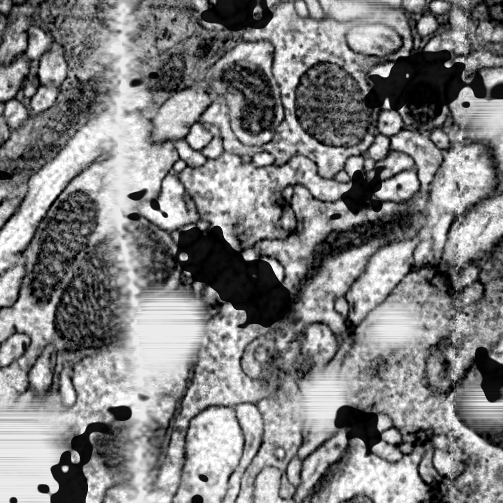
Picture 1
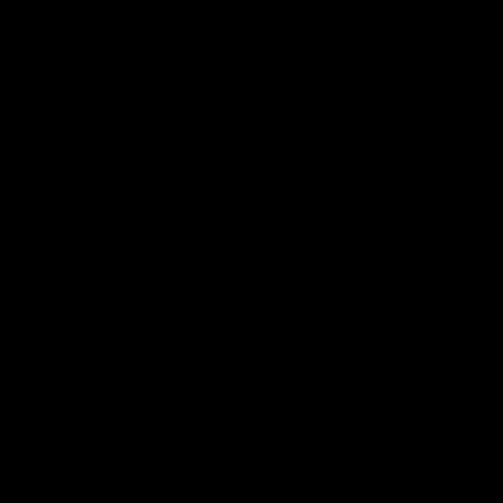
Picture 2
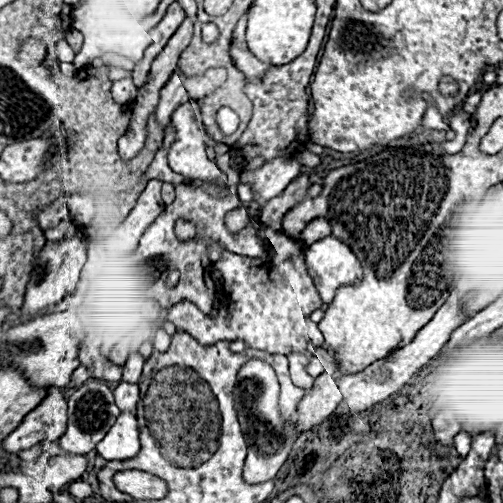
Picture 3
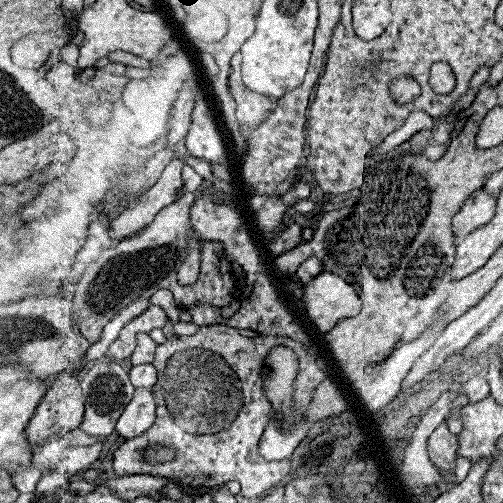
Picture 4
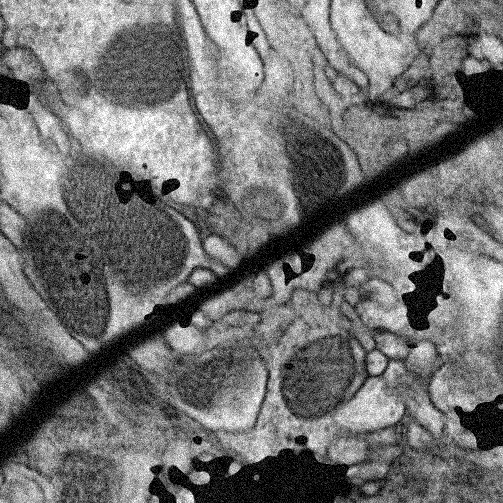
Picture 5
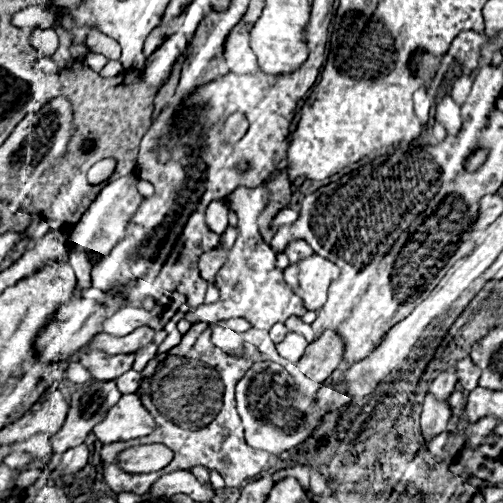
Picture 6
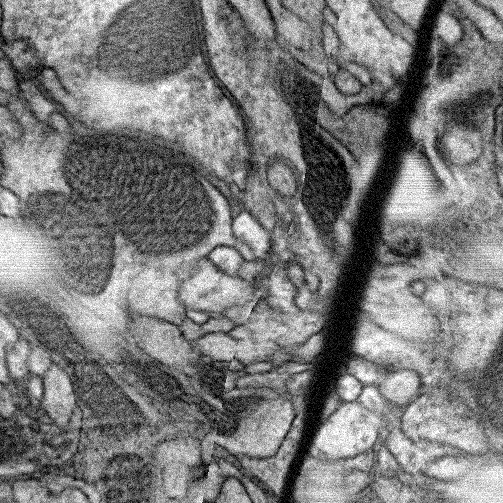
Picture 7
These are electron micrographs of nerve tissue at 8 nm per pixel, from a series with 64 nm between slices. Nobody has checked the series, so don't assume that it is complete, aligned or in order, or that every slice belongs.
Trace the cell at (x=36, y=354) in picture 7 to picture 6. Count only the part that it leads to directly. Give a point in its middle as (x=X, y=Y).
(x=442, y=388)

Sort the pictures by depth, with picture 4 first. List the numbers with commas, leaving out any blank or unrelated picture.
4, 3, 1, 6, 5, 7

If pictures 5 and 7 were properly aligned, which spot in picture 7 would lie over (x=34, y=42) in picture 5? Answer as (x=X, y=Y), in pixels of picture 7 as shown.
(x=32, y=31)

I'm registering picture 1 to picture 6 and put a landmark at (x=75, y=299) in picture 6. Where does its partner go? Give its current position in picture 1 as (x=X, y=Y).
(x=446, y=213)

